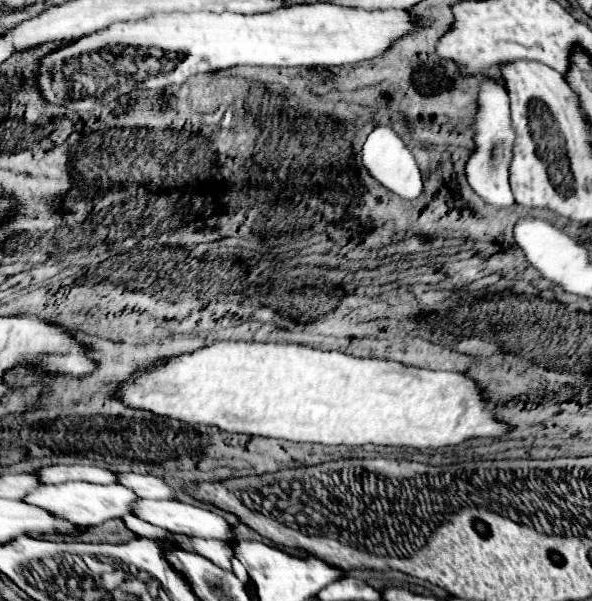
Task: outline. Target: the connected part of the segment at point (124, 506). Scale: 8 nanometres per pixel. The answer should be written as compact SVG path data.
M61 483L61 485L39 485L37 489L29 491L23 497L23 503L27 505L35 505L45 509L47 513L51 513L53 517L59 517L63 521L71 521L75 527L83 525L83 527L91 527L91 525L101 525L107 519L127 519L127 517L135 517L129 511L129 503L135 501L137 497L123 485L93 485L93 483Z

